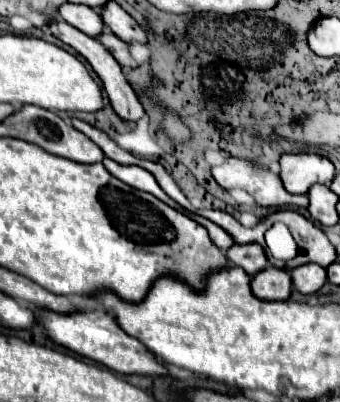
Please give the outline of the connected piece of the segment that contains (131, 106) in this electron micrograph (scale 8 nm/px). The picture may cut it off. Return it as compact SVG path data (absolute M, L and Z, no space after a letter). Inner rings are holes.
M63 20L51 22L51 32L53 32L61 42L69 44L71 48L75 48L75 50L93 66L93 70L97 72L97 76L99 76L101 82L103 82L103 88L105 88L105 92L107 92L107 96L109 96L109 100L111 100L111 104L113 104L113 108L115 108L115 112L117 112L121 118L125 118L125 120L139 120L139 118L145 116L145 110L143 110L141 102L137 100L137 94L133 92L133 88L127 84L127 80L125 80L125 76L123 76L123 72L121 72L121 66L117 64L117 60L109 54L109 50L107 50L99 40L95 40L95 38L91 38L91 36L79 32L79 30L75 30L73 26L69 26L69 24L63 22Z

